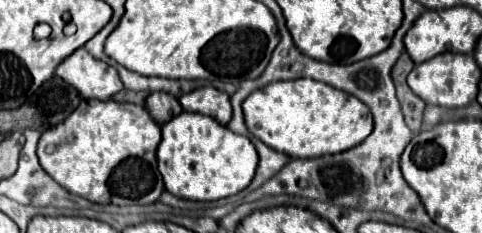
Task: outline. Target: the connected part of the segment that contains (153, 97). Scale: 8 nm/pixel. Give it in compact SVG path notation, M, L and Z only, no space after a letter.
M155 91L151 93L147 99L145 99L145 107L149 109L151 117L163 125L165 121L177 117L177 113L181 113L181 105L177 101L177 97L169 95L169 93L163 93L163 91Z

